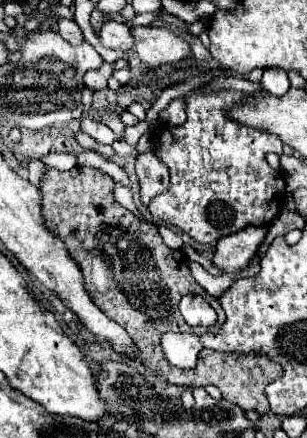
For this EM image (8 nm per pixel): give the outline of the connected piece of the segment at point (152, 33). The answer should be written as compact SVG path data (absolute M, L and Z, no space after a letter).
M134 27L134 51L148 67L190 57L190 45L168 27Z

